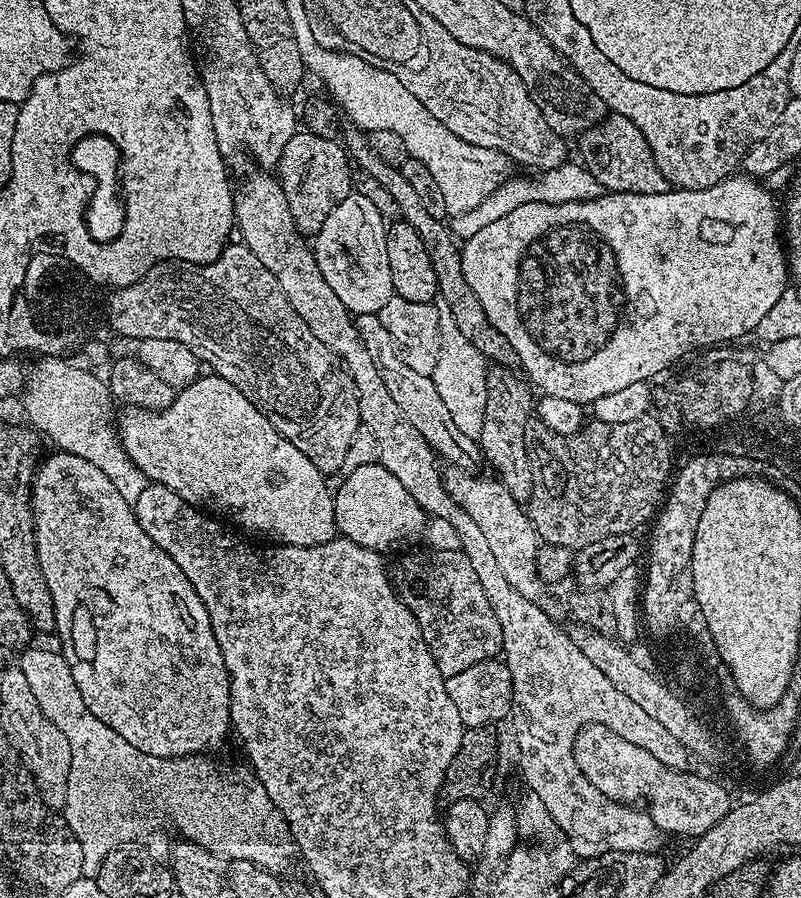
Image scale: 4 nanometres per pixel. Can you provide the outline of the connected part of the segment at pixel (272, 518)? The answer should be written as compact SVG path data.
M215 374L201 375L194 383L179 389L173 395L168 406L159 411L129 407L124 413L126 413L125 416L120 420L120 432L118 428L118 440L123 444L125 454L149 481L158 482L166 488L173 489L181 501L188 502L191 496L200 496L194 503L197 509L209 508L212 512L221 512L224 516L232 516L234 523L241 524L242 527L249 528L252 532L273 536L276 542L284 546L318 548L321 544L332 544L337 539L336 505L333 493L330 488L328 492L328 484L324 481L327 480L325 473L320 472L318 466L314 466L314 462L310 462L310 458L306 458L306 454L302 454L302 450L298 450L298 446L294 446L291 441L270 426L268 419L262 414L262 410L258 410L258 406L254 406L254 402L250 402L250 398L246 398L246 394L242 394L242 390L238 390L238 386L226 382L226 378Z

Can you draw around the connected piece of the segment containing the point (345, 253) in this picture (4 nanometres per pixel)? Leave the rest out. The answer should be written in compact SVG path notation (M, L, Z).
M356 196L356 225L352 232L356 235L356 264L352 264L352 248L348 244L340 244L335 248L332 244L315 245L314 255L320 272L328 278L330 290L338 294L349 313L356 316L379 314L382 306L394 295L392 287L392 271L390 258L386 250L386 222L374 210L374 205L366 198Z

